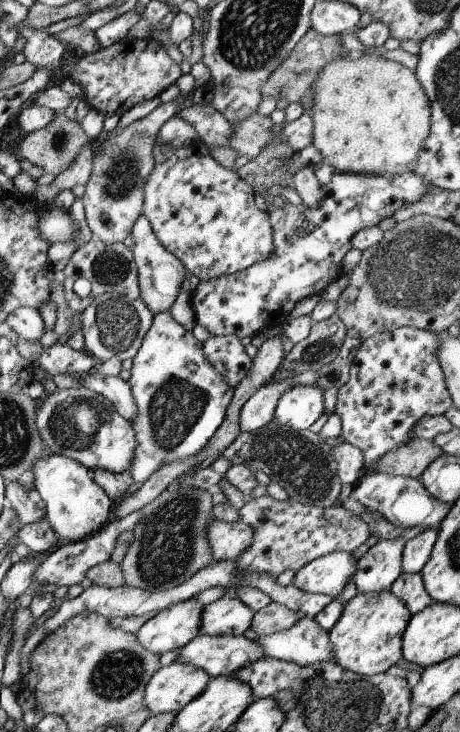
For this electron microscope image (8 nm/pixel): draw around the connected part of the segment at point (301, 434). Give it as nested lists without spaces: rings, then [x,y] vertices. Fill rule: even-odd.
[[[267,423],[250,433],[239,433],[222,452],[231,464],[244,464],[251,471],[261,470],[270,482],[277,482],[289,500],[318,507],[341,505],[338,494],[342,482],[336,473],[336,462],[324,438],[309,429],[298,431],[288,426]]]

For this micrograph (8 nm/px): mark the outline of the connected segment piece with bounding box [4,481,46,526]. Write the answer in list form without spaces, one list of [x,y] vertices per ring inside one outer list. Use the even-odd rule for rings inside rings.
[[[17,481],[5,483],[4,498],[16,512],[21,526],[35,524],[46,518],[44,509],[35,506],[35,497],[30,497],[29,492]]]

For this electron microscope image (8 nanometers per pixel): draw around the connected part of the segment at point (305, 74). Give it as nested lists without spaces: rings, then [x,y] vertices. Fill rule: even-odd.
[[[311,27],[297,41],[290,55],[268,76],[268,79],[260,86],[260,94],[263,98],[273,100],[286,100],[298,102],[303,113],[309,113],[312,105],[312,82],[315,80],[320,68],[333,59],[336,59],[344,51],[339,46],[340,35],[325,36],[314,31]]]

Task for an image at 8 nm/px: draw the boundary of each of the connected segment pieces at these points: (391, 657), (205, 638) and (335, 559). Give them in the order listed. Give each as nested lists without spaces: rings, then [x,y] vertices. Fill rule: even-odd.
[[[390,589],[379,592],[356,592],[344,605],[337,622],[328,630],[328,639],[332,646],[332,659],[341,668],[355,674],[374,677],[387,670],[392,670],[394,664],[402,658],[401,641],[402,634],[410,619],[410,612]]]
[[[198,633],[195,635],[195,638],[192,638],[180,649],[175,661],[192,664],[195,668],[204,670],[211,679],[215,677],[231,678],[240,668],[246,667],[257,659],[265,657],[262,646],[245,635],[211,636]]]
[[[333,551],[308,562],[295,572],[293,584],[308,593],[321,593],[335,599],[352,579],[356,560],[351,553]]]

